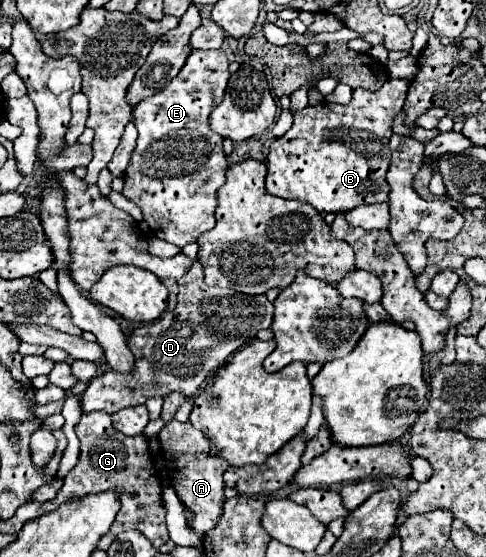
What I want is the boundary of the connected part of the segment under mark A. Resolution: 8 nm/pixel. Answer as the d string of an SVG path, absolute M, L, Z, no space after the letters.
M170 420L158 434L160 448L166 460L170 484L174 486L182 504L186 504L194 512L192 528L200 534L206 534L220 518L224 504L224 480L222 474L230 466L224 458L216 458L210 454L210 442L206 436L194 428L190 422Z

